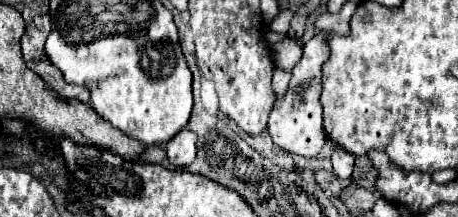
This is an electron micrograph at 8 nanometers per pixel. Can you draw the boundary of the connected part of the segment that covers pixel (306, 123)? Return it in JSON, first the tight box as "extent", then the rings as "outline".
{"extent":[269,33,327,157],"outline":[[[325,33],[315,35],[311,41],[303,45],[303,57],[293,67],[293,77],[289,81],[287,93],[275,101],[271,115],[269,115],[269,135],[273,143],[291,153],[291,155],[303,155],[303,157],[317,157],[323,145],[327,143],[327,135],[323,129],[323,107],[319,101],[321,93],[321,65],[327,59],[327,41]]]}

